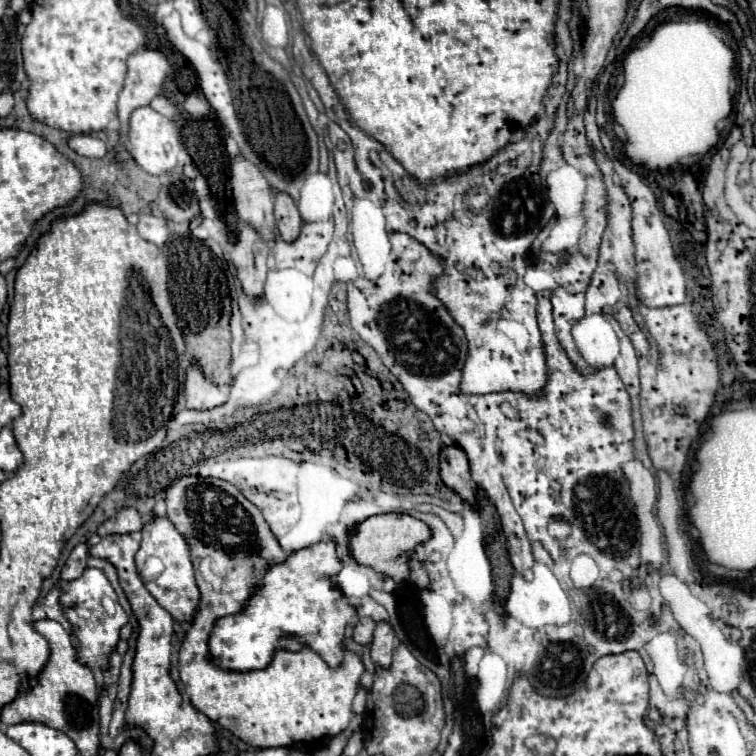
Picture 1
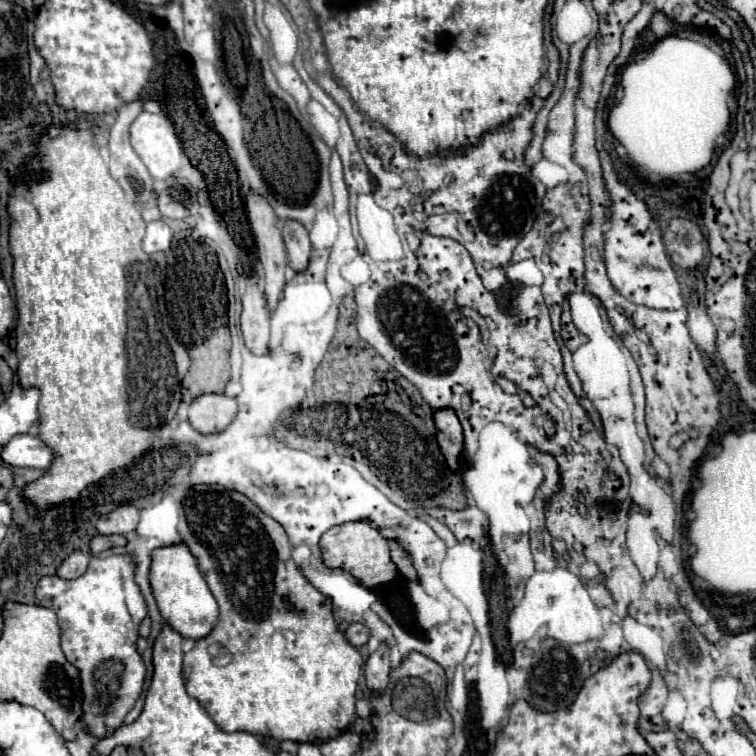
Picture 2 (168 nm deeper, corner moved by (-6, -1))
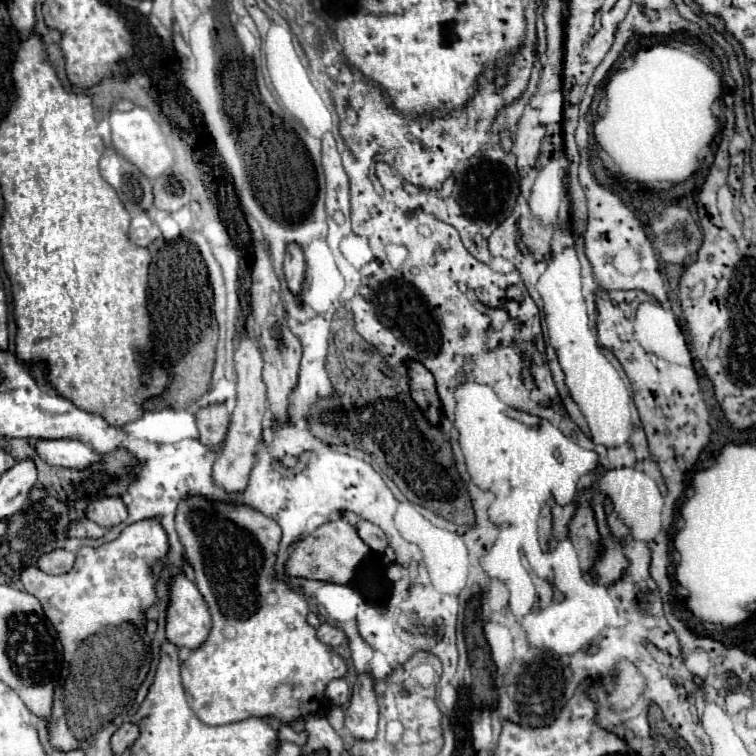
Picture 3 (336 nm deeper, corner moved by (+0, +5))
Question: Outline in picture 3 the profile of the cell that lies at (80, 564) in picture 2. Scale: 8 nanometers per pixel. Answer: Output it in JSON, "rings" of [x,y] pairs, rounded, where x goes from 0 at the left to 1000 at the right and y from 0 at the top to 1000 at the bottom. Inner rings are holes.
{"rings":[[[79,725],[79,728],[69,728],[58,735],[53,735],[50,751],[58,754],[61,759],[87,759],[95,754],[98,743],[101,743],[101,735],[95,730]]]}

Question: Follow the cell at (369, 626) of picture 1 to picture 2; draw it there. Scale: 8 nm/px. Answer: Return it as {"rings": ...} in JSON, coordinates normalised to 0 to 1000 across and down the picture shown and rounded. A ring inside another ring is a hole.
{"rings":[[[463,825],[463,828],[458,831],[455,841],[458,841],[460,852],[466,852],[466,854],[471,854],[471,857],[474,857],[474,854],[479,854],[479,852],[484,852],[484,849],[487,849],[487,844],[489,844],[487,831],[484,831],[484,828],[479,828],[479,825]]]}

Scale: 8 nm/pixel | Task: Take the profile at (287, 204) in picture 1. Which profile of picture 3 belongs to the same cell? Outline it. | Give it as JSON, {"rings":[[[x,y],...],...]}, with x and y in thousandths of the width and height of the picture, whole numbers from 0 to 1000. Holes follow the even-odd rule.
{"rings":[[[384,320],[378,325],[378,339],[376,339],[376,362],[378,362],[378,373],[381,381],[394,389],[399,370],[402,370],[402,357],[405,357],[405,344],[402,344],[402,333],[392,320]]]}

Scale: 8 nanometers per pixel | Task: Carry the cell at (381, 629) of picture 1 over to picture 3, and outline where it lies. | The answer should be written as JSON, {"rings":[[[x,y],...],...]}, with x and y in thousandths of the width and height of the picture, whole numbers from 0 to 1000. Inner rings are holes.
{"rings":[[[476,889],[468,905],[468,918],[458,939],[458,963],[468,976],[492,979],[500,966],[500,929],[495,915],[495,897]]]}

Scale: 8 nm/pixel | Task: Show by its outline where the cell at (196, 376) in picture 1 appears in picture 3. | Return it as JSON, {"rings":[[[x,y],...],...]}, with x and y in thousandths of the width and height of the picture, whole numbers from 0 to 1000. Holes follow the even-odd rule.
{"rings":[[[275,534],[275,537],[265,540],[257,548],[257,553],[259,553],[262,571],[265,571],[262,582],[267,587],[275,587],[278,593],[288,595],[299,579],[304,553],[307,553],[307,545],[302,542],[302,537],[299,534]]]}

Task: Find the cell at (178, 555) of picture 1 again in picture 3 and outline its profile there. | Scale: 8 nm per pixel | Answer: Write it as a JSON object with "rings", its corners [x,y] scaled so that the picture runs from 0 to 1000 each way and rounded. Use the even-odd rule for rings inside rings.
{"rings":[[[235,757],[225,772],[225,799],[220,804],[220,844],[246,857],[262,857],[278,836],[278,807],[254,767]]]}

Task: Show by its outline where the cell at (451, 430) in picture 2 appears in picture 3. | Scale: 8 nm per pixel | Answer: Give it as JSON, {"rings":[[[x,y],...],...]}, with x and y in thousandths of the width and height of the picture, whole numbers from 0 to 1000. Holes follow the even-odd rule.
{"rings":[[[537,481],[540,484],[540,497],[542,497],[542,516],[545,516],[545,529],[556,537],[561,550],[571,563],[582,563],[582,524],[577,519],[574,497],[558,484],[558,481]]]}

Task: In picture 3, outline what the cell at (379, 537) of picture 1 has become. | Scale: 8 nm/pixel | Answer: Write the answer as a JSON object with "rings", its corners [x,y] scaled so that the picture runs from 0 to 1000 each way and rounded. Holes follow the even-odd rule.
{"rings":[[[447,685],[444,690],[431,690],[421,696],[413,706],[407,706],[402,714],[397,714],[381,743],[378,743],[378,759],[381,762],[399,762],[413,767],[434,767],[444,772],[460,772],[479,741],[489,735],[487,720],[476,714],[471,696],[466,696],[460,688]]]}

